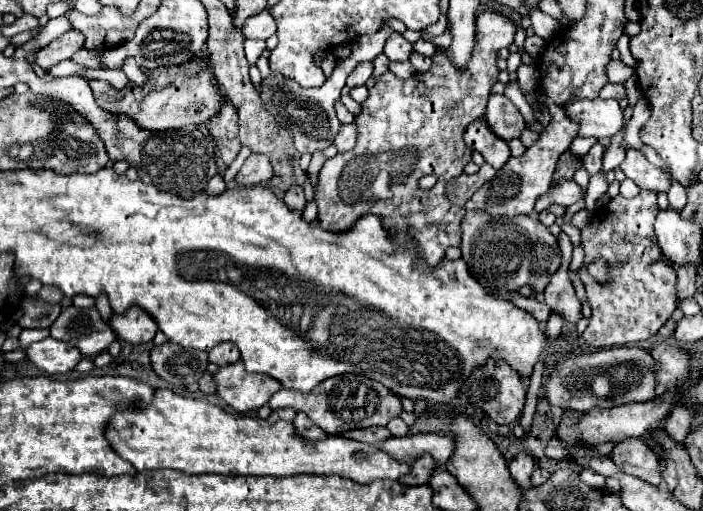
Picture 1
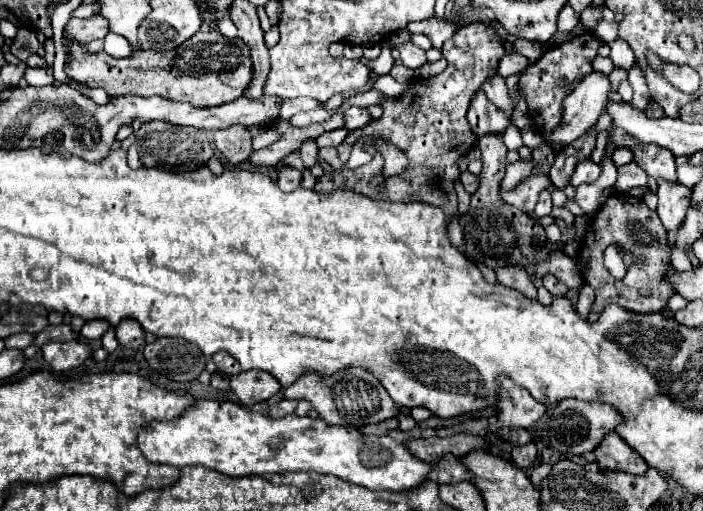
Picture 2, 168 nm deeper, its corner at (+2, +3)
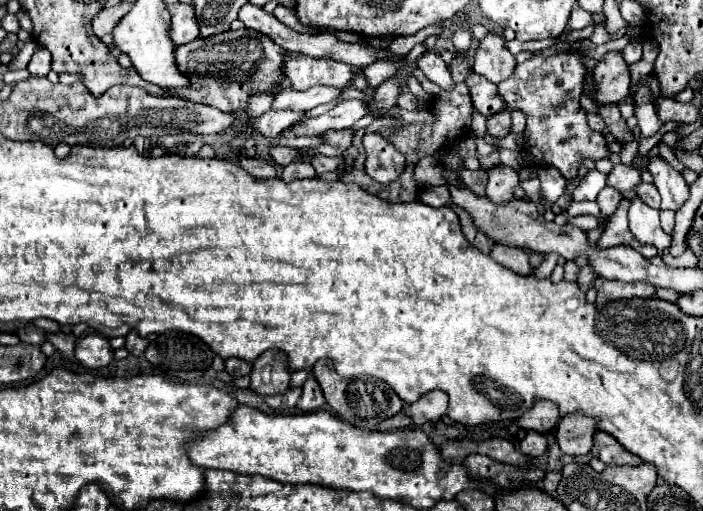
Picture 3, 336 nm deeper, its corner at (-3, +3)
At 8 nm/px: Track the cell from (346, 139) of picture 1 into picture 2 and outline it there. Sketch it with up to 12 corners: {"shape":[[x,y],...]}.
{"shape":[[365,108],[345,110],[347,130],[363,128],[369,120]]}

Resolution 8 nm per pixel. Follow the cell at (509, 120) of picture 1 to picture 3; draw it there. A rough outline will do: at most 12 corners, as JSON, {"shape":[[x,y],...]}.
{"shape":[[496,34],[474,54],[474,72],[494,84],[514,72],[514,56]]}

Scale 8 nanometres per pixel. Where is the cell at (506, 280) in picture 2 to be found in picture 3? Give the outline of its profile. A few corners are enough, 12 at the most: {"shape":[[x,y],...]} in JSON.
{"shape":[[504,244],[492,248],[492,260],[500,266],[528,276],[532,266],[522,248]]}

